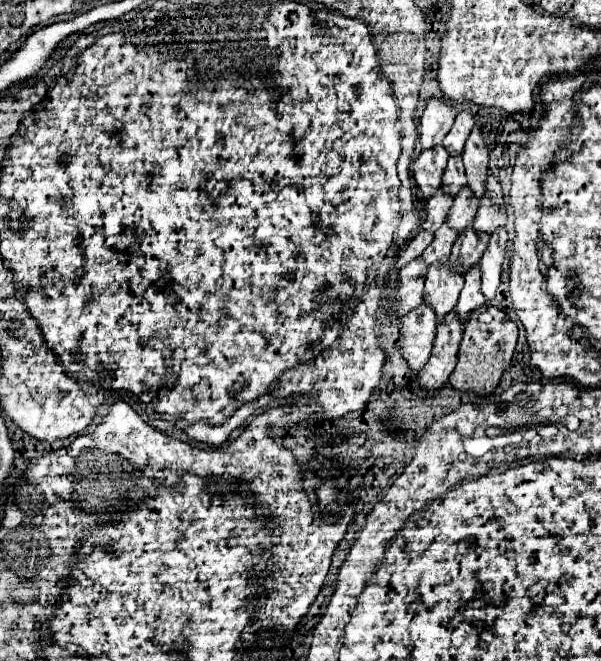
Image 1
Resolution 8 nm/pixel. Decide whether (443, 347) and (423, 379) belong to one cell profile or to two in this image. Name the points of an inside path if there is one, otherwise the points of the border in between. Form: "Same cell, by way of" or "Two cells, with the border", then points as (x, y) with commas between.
Same cell, by way of (438, 365)

